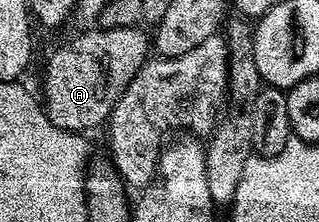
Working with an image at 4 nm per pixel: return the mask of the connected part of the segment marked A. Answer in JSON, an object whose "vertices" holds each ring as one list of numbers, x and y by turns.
{"vertices":[[144,27,90,28,90,32,81,32,70,44,63,45,45,68,43,111,64,132,85,134,88,128,102,127,122,90,151,56,151,36]]}

